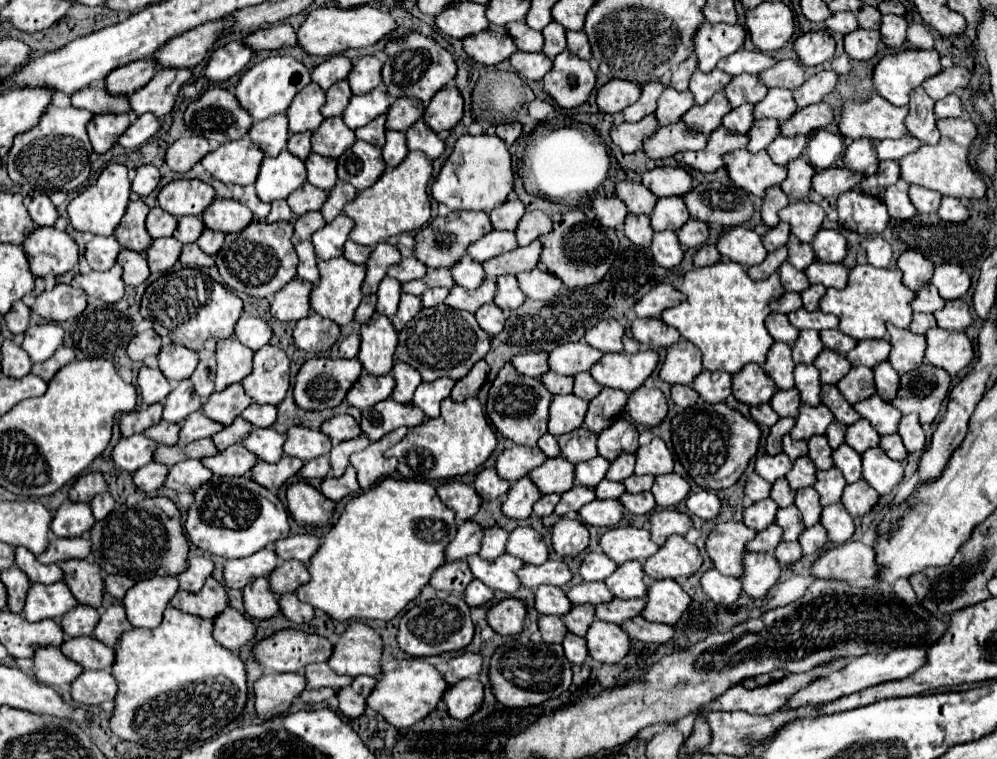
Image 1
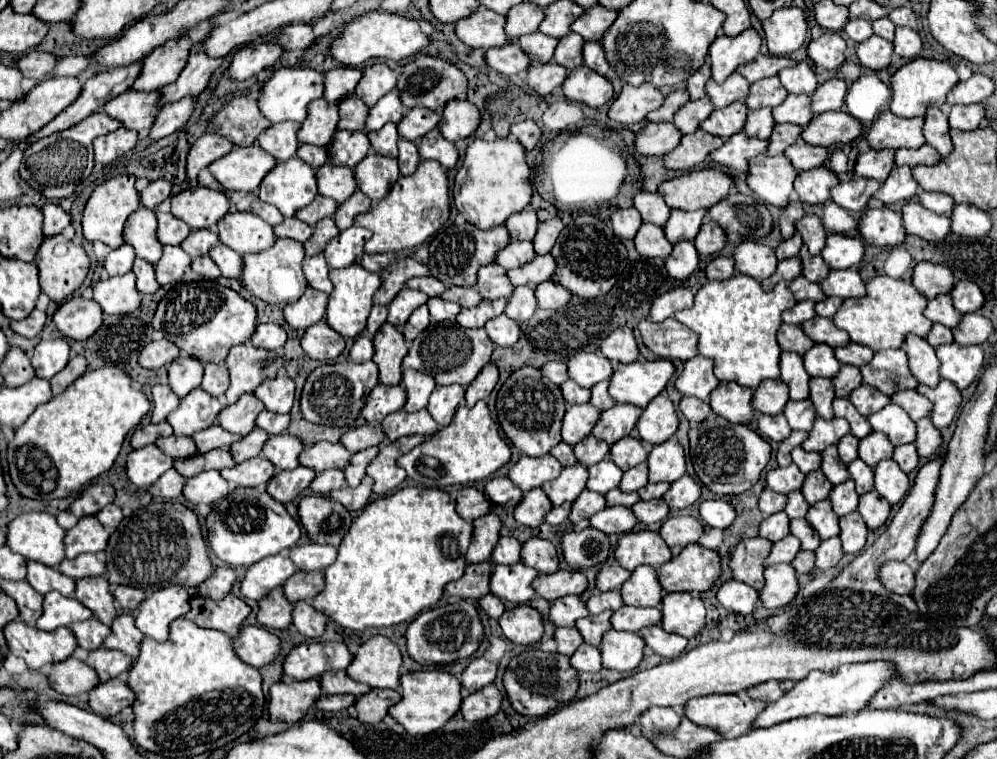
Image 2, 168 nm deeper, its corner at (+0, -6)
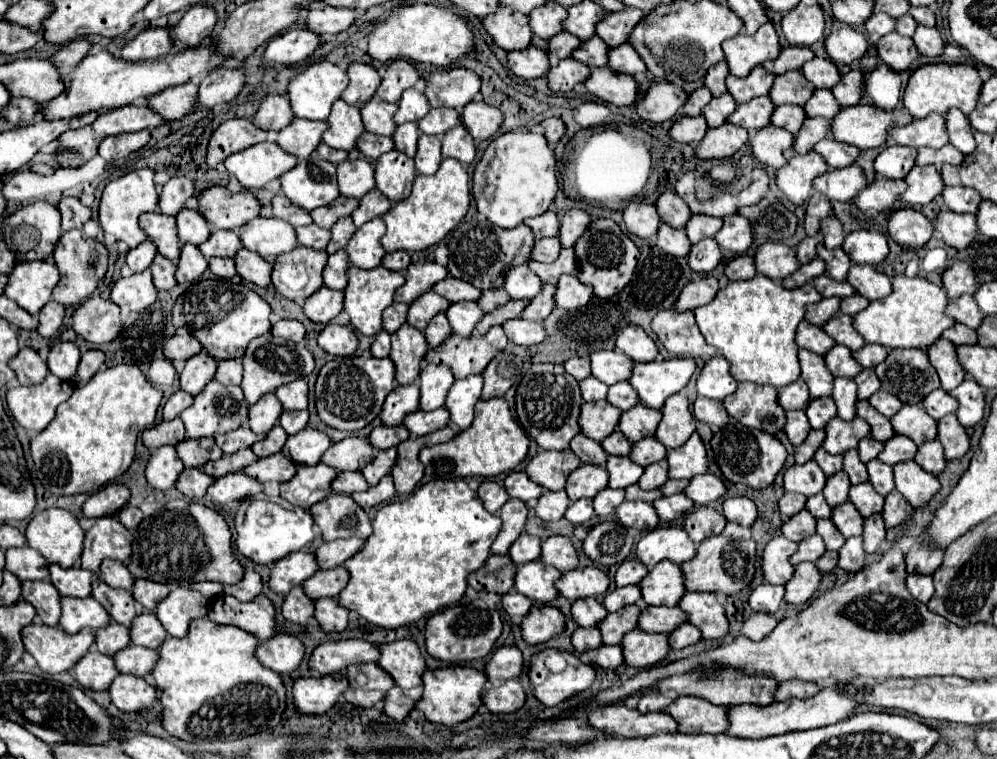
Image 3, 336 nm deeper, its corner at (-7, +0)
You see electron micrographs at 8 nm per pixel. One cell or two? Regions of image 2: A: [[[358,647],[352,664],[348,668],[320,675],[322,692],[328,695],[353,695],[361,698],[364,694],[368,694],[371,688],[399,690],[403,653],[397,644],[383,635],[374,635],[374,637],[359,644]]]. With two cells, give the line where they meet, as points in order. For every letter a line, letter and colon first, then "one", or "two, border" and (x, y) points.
A: two, border (345, 668), (345, 672), (349, 677), (371, 687)

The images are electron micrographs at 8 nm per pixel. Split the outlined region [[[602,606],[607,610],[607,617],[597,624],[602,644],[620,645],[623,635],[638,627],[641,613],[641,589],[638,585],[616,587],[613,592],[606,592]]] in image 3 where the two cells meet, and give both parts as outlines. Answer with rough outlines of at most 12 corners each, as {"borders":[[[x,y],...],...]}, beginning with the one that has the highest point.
{"borders":[[[638,585],[606,592],[602,606],[615,612],[641,602]],[[641,604],[607,613],[597,624],[602,644],[620,645],[638,627]]]}

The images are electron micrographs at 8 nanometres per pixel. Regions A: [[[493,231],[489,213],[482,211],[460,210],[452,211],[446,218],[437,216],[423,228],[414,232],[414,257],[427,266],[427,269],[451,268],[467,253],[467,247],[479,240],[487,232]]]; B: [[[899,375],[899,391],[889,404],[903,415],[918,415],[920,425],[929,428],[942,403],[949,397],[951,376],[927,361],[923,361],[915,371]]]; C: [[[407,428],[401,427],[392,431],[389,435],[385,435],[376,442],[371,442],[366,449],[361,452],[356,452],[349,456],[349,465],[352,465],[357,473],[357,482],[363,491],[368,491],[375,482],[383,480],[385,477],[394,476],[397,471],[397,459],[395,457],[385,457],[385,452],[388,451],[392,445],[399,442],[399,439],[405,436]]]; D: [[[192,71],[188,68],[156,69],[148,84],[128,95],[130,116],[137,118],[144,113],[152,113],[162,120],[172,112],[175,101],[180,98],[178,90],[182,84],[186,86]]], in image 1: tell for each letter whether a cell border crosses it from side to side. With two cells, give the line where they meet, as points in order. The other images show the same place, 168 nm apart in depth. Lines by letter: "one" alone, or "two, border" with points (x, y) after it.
A: one
B: one
C: one
D: one

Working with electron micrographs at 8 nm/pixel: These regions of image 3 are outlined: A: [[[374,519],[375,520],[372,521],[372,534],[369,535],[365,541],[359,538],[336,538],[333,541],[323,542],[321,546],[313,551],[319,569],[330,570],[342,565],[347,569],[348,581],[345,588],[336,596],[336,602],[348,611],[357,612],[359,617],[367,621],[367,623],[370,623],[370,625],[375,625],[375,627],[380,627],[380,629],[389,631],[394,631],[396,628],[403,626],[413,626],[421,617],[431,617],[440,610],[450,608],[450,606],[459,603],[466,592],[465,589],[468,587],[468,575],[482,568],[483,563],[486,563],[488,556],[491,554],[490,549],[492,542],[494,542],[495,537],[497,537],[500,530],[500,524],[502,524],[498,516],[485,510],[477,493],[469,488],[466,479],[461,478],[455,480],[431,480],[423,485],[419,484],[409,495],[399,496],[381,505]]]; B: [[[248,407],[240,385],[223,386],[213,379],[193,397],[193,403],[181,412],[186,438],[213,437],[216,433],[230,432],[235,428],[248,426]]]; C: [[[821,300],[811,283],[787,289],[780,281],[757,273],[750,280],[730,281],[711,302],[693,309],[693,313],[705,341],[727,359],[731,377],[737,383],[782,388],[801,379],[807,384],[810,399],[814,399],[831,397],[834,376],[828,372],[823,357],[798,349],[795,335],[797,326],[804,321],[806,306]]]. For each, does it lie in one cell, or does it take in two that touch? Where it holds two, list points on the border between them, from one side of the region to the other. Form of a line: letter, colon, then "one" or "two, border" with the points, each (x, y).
A: two, border (364, 541), (359, 549), (342, 564)
B: one
C: two, border (798, 349), (798, 364), (799, 378)

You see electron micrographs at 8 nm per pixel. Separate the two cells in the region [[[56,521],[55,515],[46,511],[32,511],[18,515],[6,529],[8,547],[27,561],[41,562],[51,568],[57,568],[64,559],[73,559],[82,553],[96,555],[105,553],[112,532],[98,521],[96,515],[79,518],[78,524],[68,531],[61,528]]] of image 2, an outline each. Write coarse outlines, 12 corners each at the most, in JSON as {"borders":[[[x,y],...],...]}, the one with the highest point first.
{"borders":[[[46,511],[18,515],[8,547],[57,568],[67,559],[67,530]],[[96,515],[79,518],[64,537],[67,559],[103,555],[112,532]]]}

